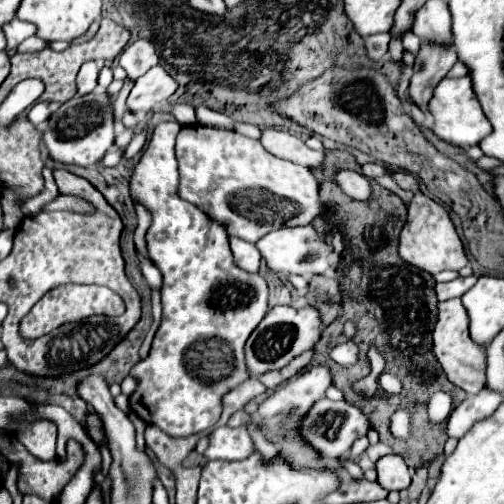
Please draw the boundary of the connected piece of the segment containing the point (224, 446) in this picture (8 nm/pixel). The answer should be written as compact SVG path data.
M246 425L240 427L218 427L210 435L210 447L206 449L208 459L226 459L226 461L242 461L256 453L252 437Z

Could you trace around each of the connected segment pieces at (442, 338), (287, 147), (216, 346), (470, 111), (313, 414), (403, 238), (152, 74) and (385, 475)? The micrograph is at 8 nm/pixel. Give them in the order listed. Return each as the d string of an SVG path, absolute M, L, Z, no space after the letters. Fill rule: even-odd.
M450 299L444 303L438 303L438 323L434 329L434 355L438 363L442 365L446 377L456 387L464 389L470 395L476 395L486 385L486 349L472 341L468 333L468 313L460 299Z
M264 129L260 143L272 155L278 155L282 159L288 159L288 161L294 161L294 163L300 163L306 167L320 167L324 161L324 151L310 149L300 137L296 137L288 131Z
M176 121L156 125L148 149L144 151L130 179L132 201L144 205L152 215L152 225L146 233L146 249L148 257L164 277L162 323L154 335L148 357L140 359L130 369L130 377L138 381L136 391L130 395L130 407L144 423L160 427L166 435L188 437L202 433L208 425L214 425L222 413L222 397L252 377L246 369L244 345L250 333L268 313L268 283L258 273L246 273L234 265L228 233L222 223L214 221L208 213L178 197L180 175L174 155L178 131L180 125Z
M444 77L432 93L432 99L428 103L428 107L424 109L426 113L432 115L432 131L438 139L456 145L456 147L472 147L478 145L488 133L490 133L490 121L486 119L486 115L482 113L478 99L472 93L472 83L470 77L458 77L458 79L450 79Z
M320 399L312 409L310 413L306 415L306 419L302 421L302 427L300 427L300 433L302 437L312 445L316 447L322 457L326 459L338 459L342 455L346 455L352 447L352 443L366 435L370 431L370 421L368 417L354 405L350 405L348 401L330 401L330 399Z
M416 193L412 203L408 205L408 223L400 233L400 257L410 265L420 267L422 271L428 271L430 275L436 275L444 269L460 271L464 265L468 265L464 245L454 229L448 211L422 193Z
M158 65L142 75L128 95L128 111L134 115L146 115L154 105L166 101L176 91L176 81Z
M386 455L376 461L378 485L386 491L402 491L410 485L410 473L400 455Z

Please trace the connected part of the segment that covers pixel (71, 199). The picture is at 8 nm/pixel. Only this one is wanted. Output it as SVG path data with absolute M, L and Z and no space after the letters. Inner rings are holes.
M59 195L54 201L50 201L42 211L62 211L62 209L74 209L74 211L92 211L92 205L88 201L73 195Z

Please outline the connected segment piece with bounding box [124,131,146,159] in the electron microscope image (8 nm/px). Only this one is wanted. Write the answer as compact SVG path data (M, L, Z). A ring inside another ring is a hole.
M146 131L134 135L132 141L130 141L130 145L124 149L124 159L132 159L144 147L144 141L146 141Z

